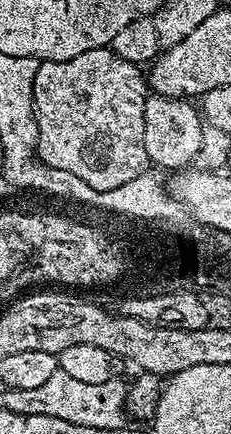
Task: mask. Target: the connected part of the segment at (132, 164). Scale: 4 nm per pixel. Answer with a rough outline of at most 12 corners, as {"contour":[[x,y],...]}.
{"contour":[[41,61],[38,159],[101,192],[147,171],[143,69]]}

